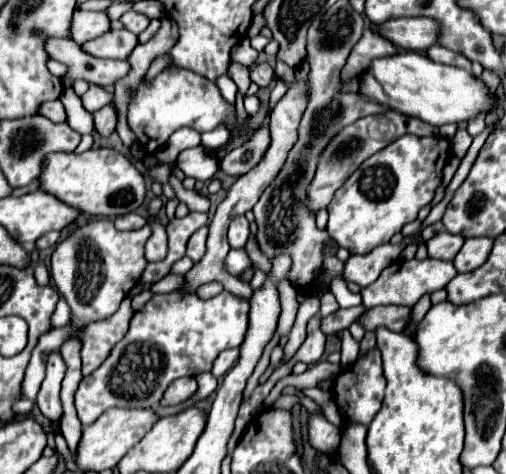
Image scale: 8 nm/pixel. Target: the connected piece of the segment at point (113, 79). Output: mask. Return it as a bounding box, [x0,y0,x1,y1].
[46,40,130,88]

